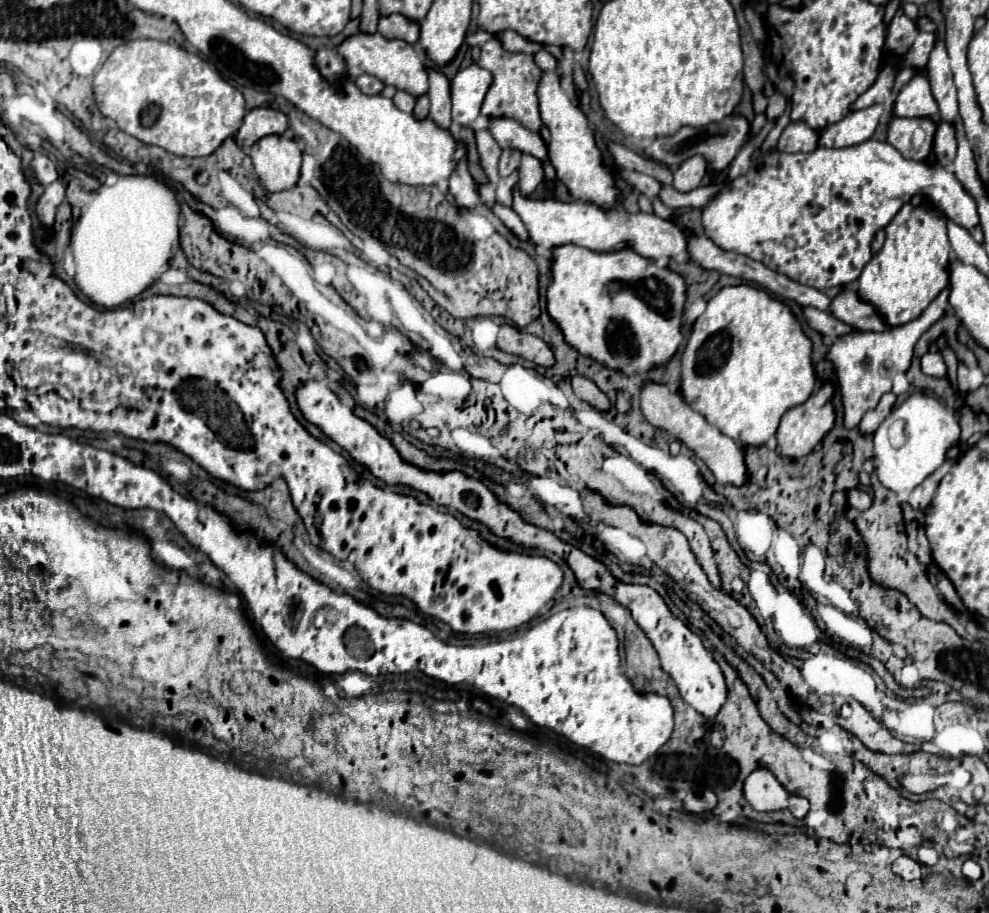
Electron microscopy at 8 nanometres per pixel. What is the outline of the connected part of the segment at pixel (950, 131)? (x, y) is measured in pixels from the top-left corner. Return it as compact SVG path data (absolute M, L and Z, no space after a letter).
M940 121L934 133L934 143L932 143L936 165L940 165L938 155L956 155L956 147L958 145L954 145L954 125L946 125L946 121Z

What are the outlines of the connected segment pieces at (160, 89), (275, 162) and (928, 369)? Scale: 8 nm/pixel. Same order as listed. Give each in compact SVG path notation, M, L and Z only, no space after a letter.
M136 39L116 47L94 79L94 97L100 111L116 121L118 129L142 143L158 145L180 157L204 157L214 153L226 137L238 131L246 113L242 93L224 81L200 55L154 39Z
M284 135L262 137L262 141L250 147L250 159L270 193L290 189L300 179L302 149L294 139L286 139Z
M940 351L924 353L922 355L922 371L930 377L948 377L948 367L944 363L944 357Z

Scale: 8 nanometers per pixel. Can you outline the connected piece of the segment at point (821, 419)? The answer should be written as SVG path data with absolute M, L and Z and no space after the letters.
M824 381L822 387L802 405L796 405L792 409L788 409L780 421L780 427L776 431L776 439L778 439L778 451L784 457L790 459L800 459L804 455L808 455L820 441L822 437L834 427L836 423L836 409L832 403L834 397L834 383L832 381Z

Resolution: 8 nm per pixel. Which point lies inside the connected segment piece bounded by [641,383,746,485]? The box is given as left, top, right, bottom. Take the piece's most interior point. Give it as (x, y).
(662, 409)

